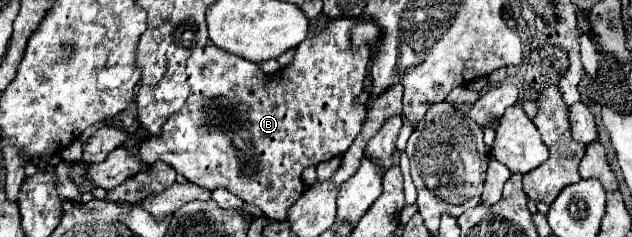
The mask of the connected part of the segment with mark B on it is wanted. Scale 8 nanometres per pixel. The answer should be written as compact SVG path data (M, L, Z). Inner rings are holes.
M357 19L329 21L329 25L317 37L305 39L301 45L297 45L295 61L289 67L279 69L273 75L263 73L259 65L231 55L215 45L195 49L187 59L187 81L191 93L185 109L165 121L161 135L147 137L143 143L139 143L137 153L119 149L113 151L103 163L95 163L95 167L87 165L87 179L97 187L113 189L125 179L133 177L145 163L153 165L155 161L165 161L187 181L207 189L225 187L245 203L257 205L267 219L285 221L287 209L305 191L305 183L301 181L303 169L345 153L365 121L365 105L357 103L357 95L363 89L363 75L367 75L371 53L367 53L367 47L351 47L349 31L355 21Z

